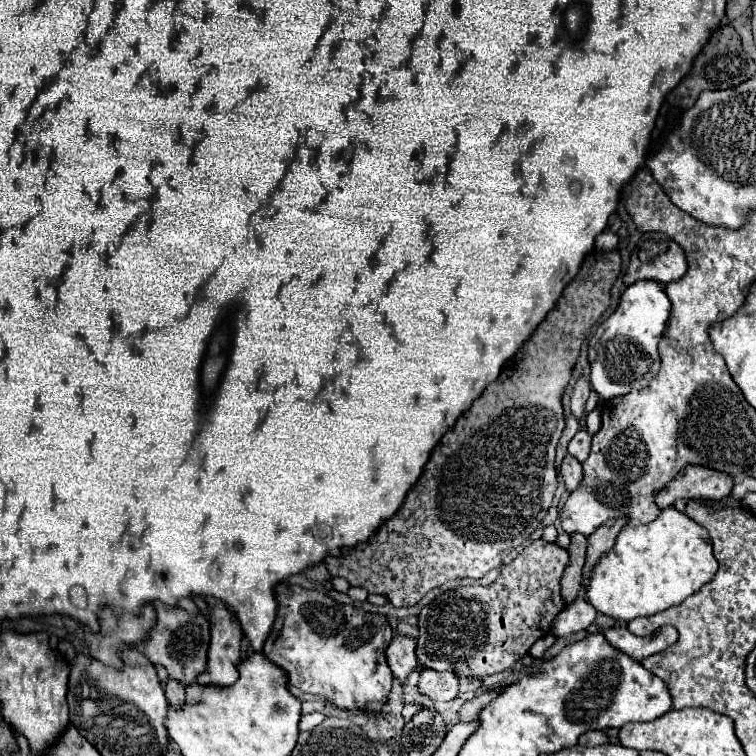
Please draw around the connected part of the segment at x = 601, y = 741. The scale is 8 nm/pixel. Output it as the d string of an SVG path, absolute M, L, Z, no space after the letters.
M588 731L578 741L578 745L582 747L596 747L596 745L606 745L606 743L608 743L608 737L602 731Z

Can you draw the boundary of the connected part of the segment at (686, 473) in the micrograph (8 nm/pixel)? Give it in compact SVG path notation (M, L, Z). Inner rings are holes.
M686 465L678 477L674 477L674 481L666 483L666 487L658 491L658 497L654 499L658 501L660 509L666 509L674 499L722 499L730 495L732 487L734 481L726 473L698 465Z

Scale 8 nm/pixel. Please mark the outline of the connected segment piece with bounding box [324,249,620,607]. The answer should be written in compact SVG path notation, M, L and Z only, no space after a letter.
M592 251L584 257L574 281L566 285L556 307L544 317L538 329L522 345L518 353L502 367L500 377L490 383L484 393L470 405L470 421L464 411L454 429L448 431L432 449L430 459L418 477L416 485L406 493L400 509L386 519L376 533L356 547L344 547L340 557L328 555L324 565L330 575L344 577L354 587L364 587L368 593L378 593L390 599L396 607L418 603L424 593L450 579L478 579L490 569L500 567L540 525L550 509L558 475L554 469L554 449L564 429L562 393L570 381L572 367L580 355L580 345L588 331L610 305L610 287L620 275L620 253Z

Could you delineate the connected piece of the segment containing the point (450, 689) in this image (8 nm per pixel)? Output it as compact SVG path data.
M424 669L420 671L420 681L418 681L418 691L426 697L430 697L432 701L450 701L458 695L458 687L460 681L456 677L456 673L452 671L432 671L432 669Z

